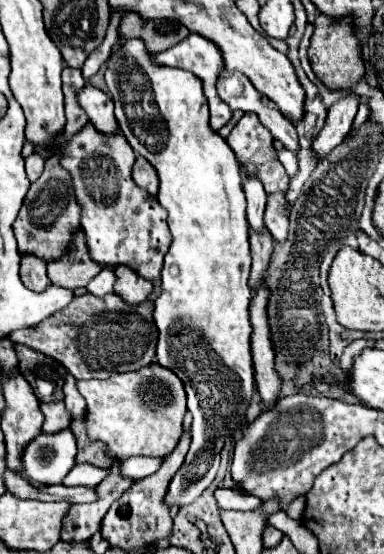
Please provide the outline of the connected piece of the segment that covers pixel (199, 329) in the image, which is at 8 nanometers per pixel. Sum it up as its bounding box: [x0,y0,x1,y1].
[106,40,254,508]

